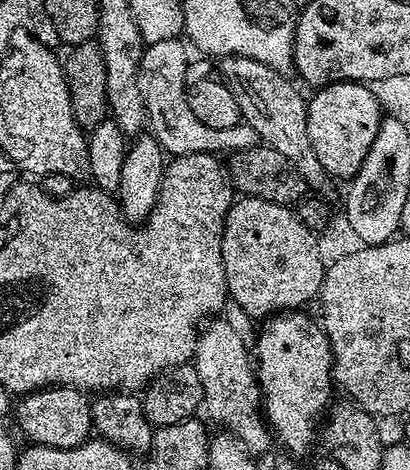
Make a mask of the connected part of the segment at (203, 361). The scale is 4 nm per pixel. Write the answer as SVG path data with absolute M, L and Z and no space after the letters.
M223 318L216 319L212 324L215 325L208 332L206 329L200 335L193 357L197 378L201 378L205 412L249 453L258 454L273 444L273 436L261 407L259 377L255 375L248 341L246 344L242 334L233 325L226 324Z

